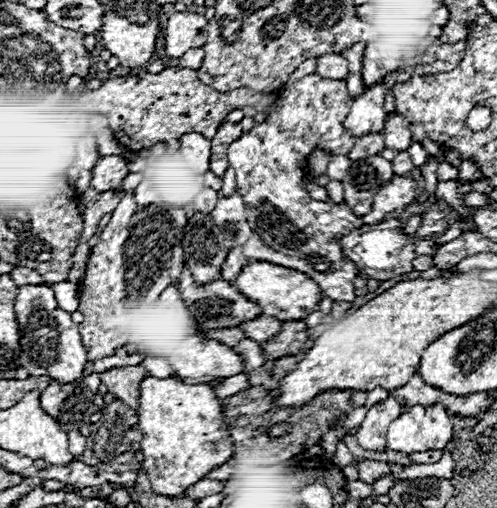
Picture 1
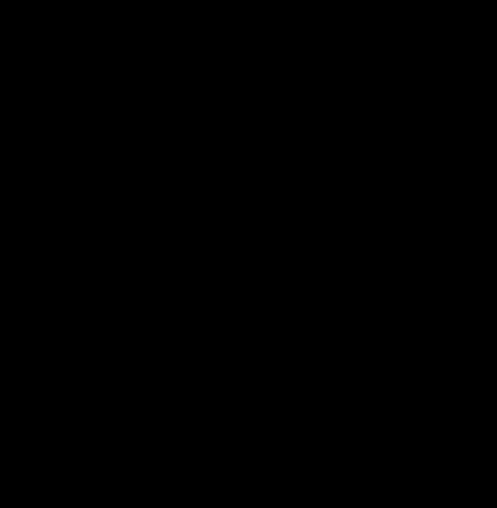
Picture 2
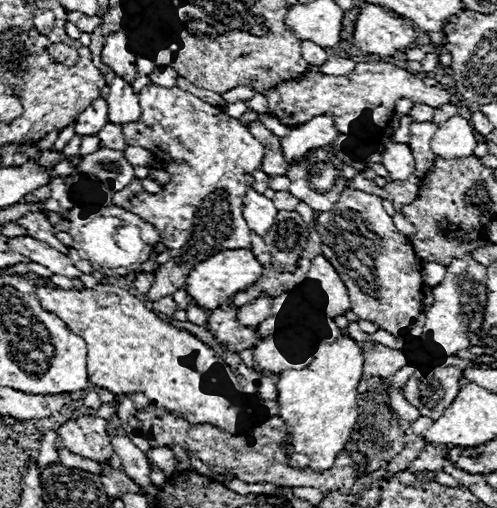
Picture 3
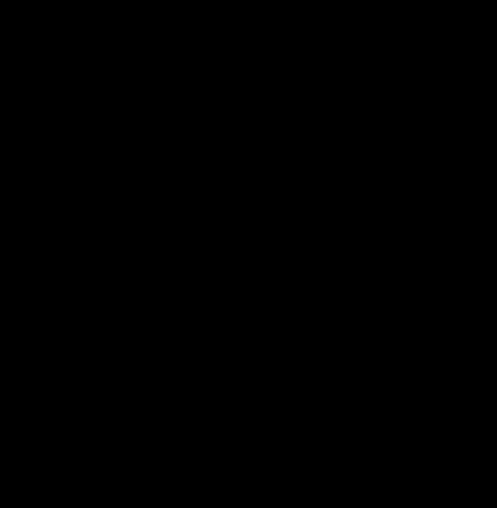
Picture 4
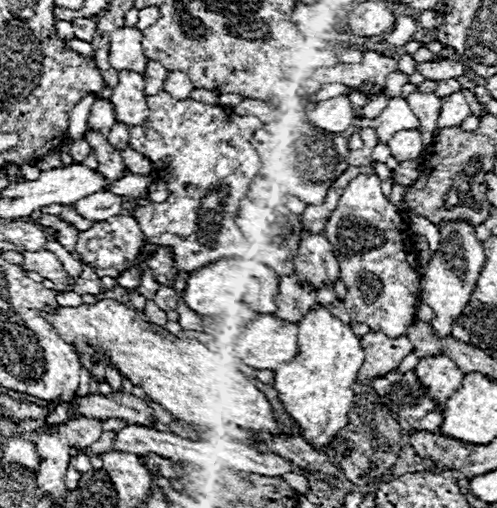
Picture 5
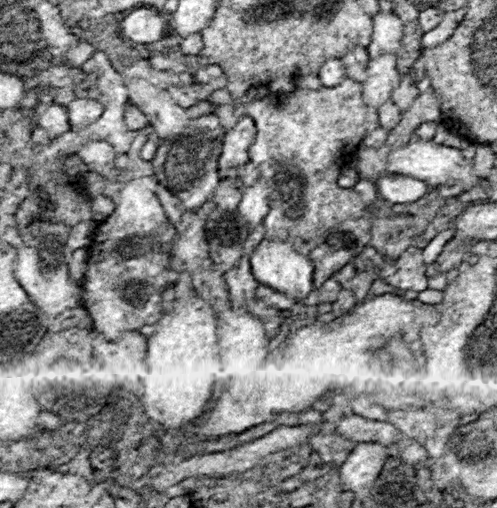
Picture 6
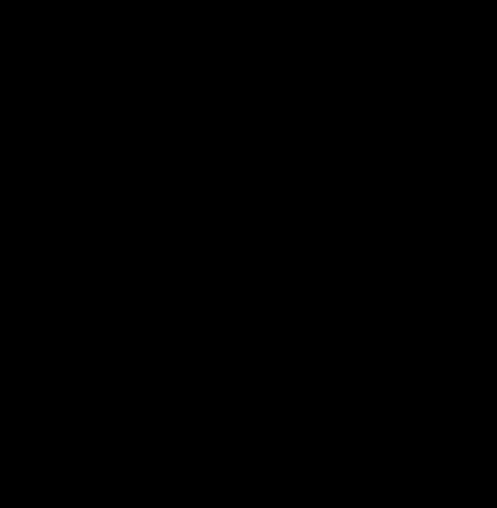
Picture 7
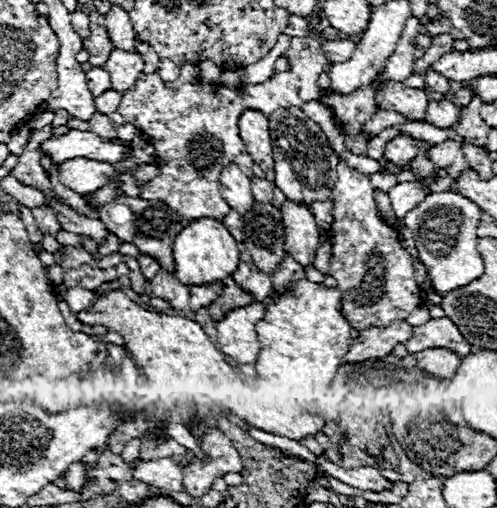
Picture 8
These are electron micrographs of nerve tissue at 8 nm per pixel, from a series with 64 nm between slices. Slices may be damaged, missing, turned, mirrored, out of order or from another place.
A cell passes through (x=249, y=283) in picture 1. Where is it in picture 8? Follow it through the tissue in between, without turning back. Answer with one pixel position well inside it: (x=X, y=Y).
(x=205, y=252)

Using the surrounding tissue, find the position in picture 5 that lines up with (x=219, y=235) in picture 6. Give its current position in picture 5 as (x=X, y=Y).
(x=283, y=230)

